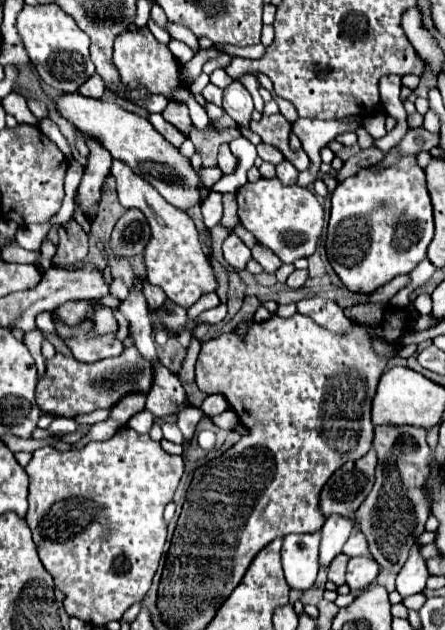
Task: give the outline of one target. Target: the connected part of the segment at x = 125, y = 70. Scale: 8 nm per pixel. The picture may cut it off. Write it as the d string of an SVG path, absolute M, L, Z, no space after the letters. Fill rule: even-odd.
M142 26L138 30L128 30L126 34L114 40L114 64L120 72L120 82L130 90L144 88L148 94L162 94L164 98L170 100L170 94L182 86L180 62L174 58L174 54L168 50L166 44L158 42L152 36L148 26Z

